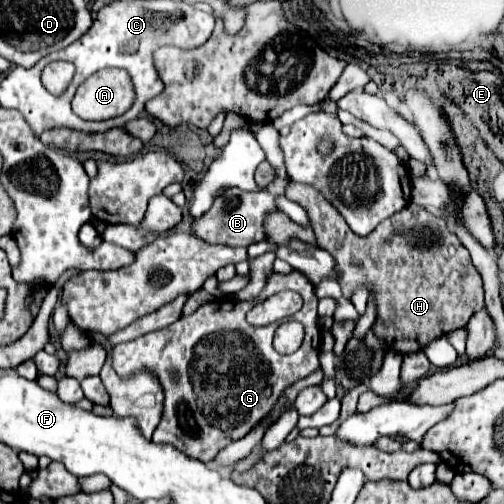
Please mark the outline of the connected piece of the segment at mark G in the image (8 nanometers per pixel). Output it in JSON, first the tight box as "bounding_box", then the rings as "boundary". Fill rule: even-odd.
{"bounding_box":[114,271,322,463],"boundary":[[[296,271],[290,275],[274,273],[262,295],[254,301],[212,301],[198,307],[196,313],[180,317],[166,329],[116,345],[114,369],[122,379],[128,379],[138,371],[148,371],[158,377],[162,385],[164,413],[154,431],[154,443],[174,445],[188,457],[210,463],[220,449],[250,433],[270,413],[276,399],[290,383],[304,379],[320,367],[318,353],[322,333],[318,329],[316,305],[318,297],[306,275]],[[280,291],[296,291],[304,299],[304,307],[294,313],[294,319],[304,325],[306,337],[300,351],[294,351],[292,355],[280,355],[272,347],[272,337],[280,323],[252,327],[246,321],[246,313],[256,303],[262,303],[264,297],[272,297]],[[172,367],[180,369],[178,383],[170,379]]]}

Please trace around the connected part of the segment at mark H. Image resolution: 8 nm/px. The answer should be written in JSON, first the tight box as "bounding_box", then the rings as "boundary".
{"bounding_box":[286,181,484,353],"boundary":[[[290,181],[286,187],[286,195],[288,199],[300,203],[308,211],[312,229],[318,239],[318,247],[326,249],[336,259],[346,297],[350,299],[352,289],[360,283],[376,293],[378,319],[374,323],[374,329],[386,341],[388,349],[394,349],[398,353],[420,351],[430,339],[446,335],[458,327],[466,327],[470,317],[484,307],[482,277],[474,269],[464,245],[458,241],[458,237],[452,231],[448,231],[446,223],[438,215],[432,215],[420,205],[410,203],[392,219],[382,221],[370,235],[360,237],[352,233],[344,217],[326,199],[322,199],[322,193],[316,193],[314,187]]]}

